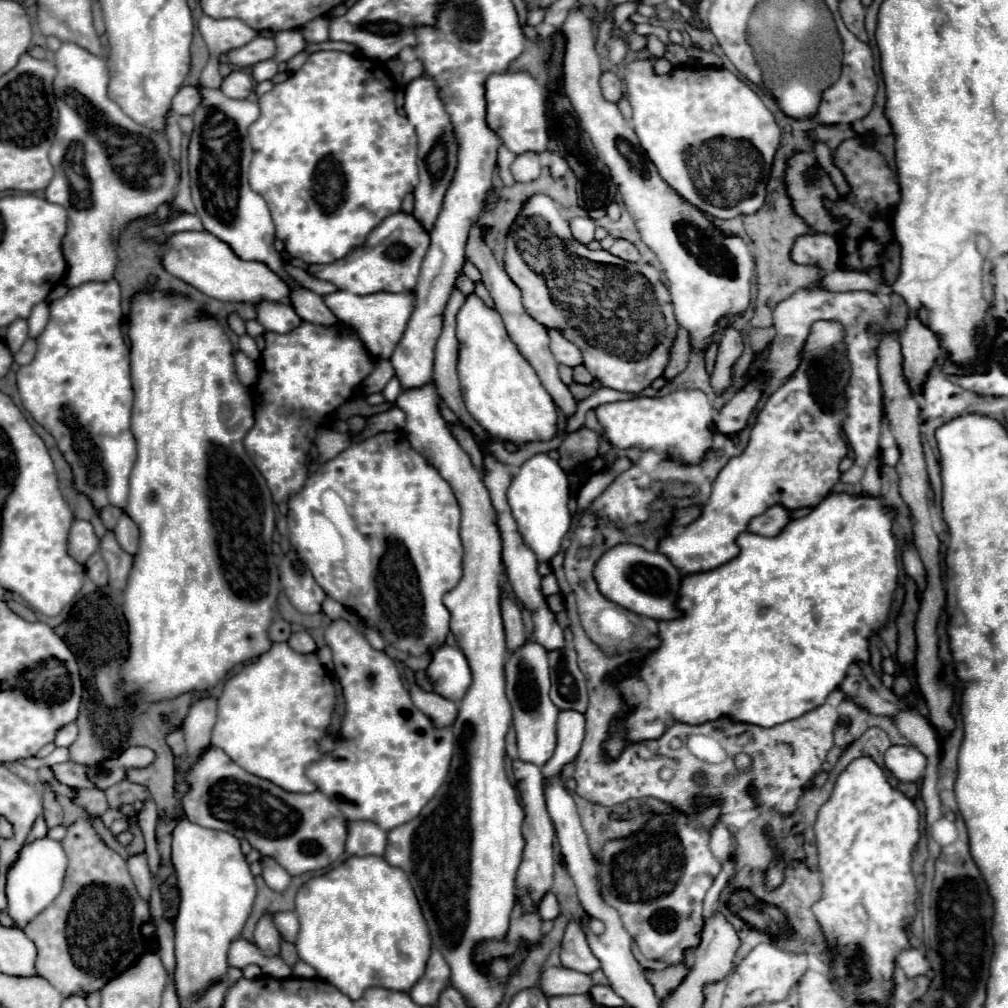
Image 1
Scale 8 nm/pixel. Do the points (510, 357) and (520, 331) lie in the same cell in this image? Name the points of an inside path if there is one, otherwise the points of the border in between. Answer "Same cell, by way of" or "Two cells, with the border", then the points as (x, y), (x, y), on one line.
Two cells, with the border (495, 309), (502, 317), (512, 342), (516, 344), (520, 354), (528, 360), (533, 371), (536, 371), (542, 386), (546, 388), (546, 392), (550, 395)

